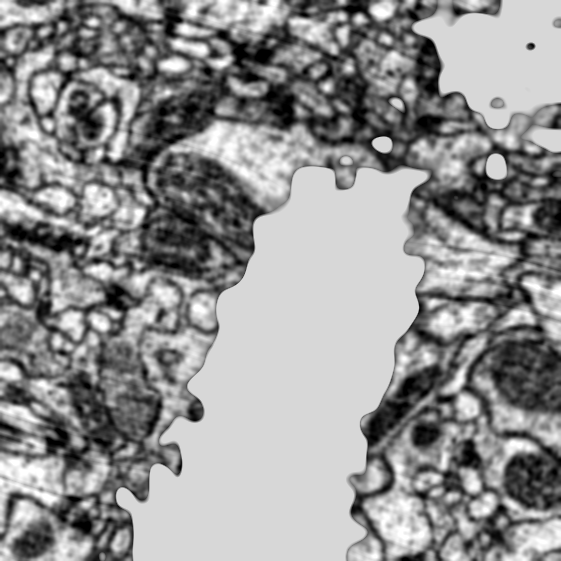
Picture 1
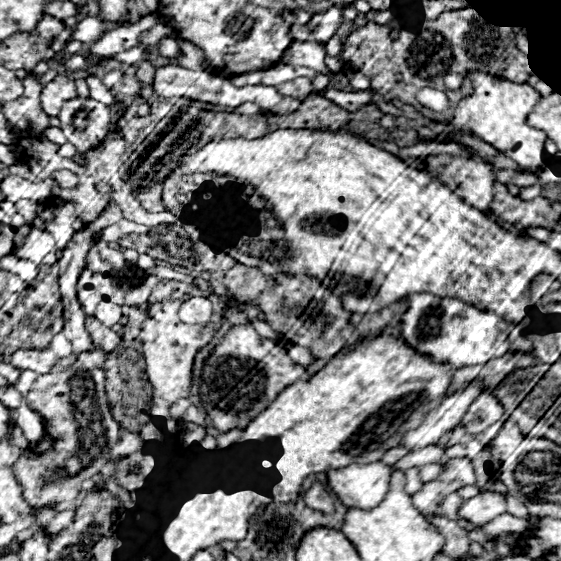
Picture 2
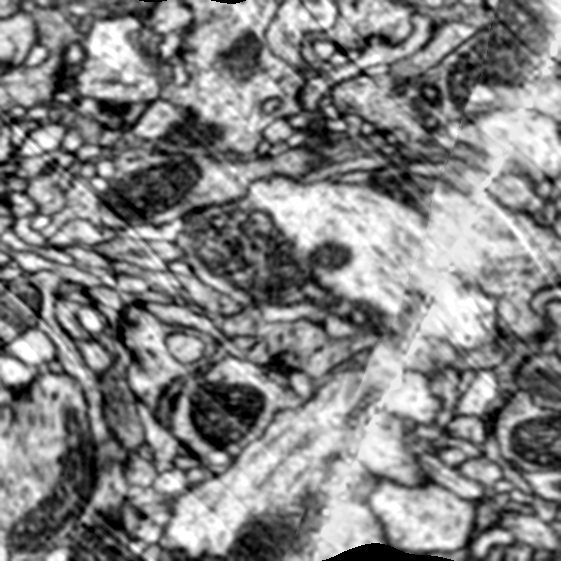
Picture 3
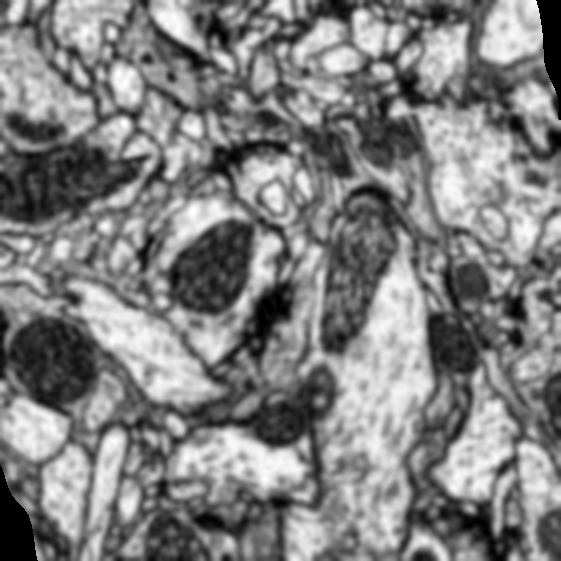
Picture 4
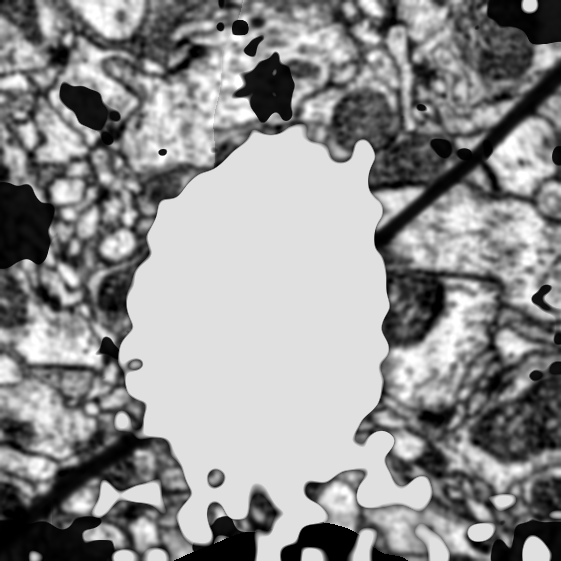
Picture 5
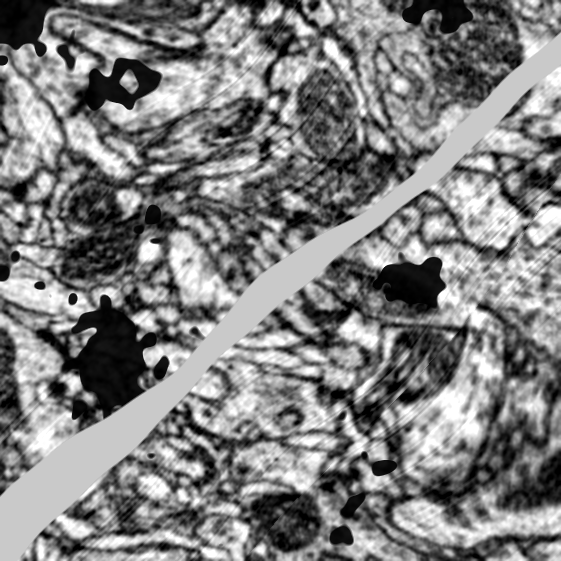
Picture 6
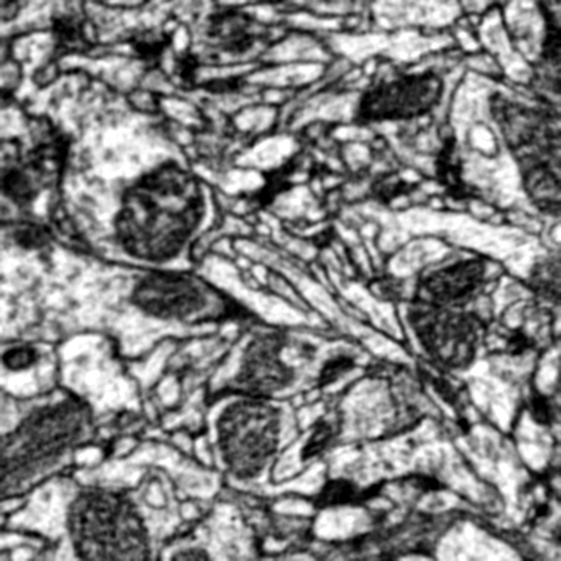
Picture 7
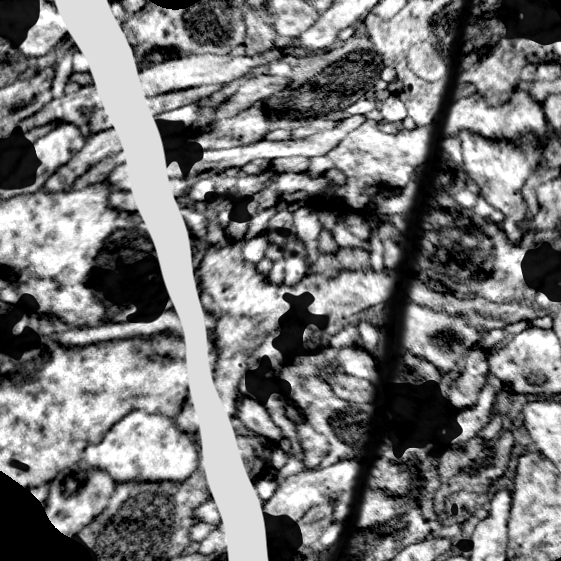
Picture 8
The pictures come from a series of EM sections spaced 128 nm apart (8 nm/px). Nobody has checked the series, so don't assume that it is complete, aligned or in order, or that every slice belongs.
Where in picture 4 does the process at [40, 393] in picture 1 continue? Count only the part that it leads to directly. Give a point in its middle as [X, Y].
[16, 87]

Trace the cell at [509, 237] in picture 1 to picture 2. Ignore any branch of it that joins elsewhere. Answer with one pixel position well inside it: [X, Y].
[560, 242]

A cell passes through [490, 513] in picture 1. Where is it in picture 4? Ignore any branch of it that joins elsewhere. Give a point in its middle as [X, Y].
[128, 505]

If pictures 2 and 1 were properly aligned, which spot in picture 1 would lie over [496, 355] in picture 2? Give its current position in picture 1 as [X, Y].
[486, 338]

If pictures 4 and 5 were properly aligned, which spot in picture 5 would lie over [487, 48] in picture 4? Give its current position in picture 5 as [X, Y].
[114, 12]

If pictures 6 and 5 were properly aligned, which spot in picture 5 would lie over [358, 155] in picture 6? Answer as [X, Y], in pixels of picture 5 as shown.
[394, 148]

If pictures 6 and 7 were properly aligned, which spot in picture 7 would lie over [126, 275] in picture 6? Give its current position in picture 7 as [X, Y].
[407, 270]

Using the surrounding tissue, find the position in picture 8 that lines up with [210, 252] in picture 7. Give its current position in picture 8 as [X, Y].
[225, 273]

